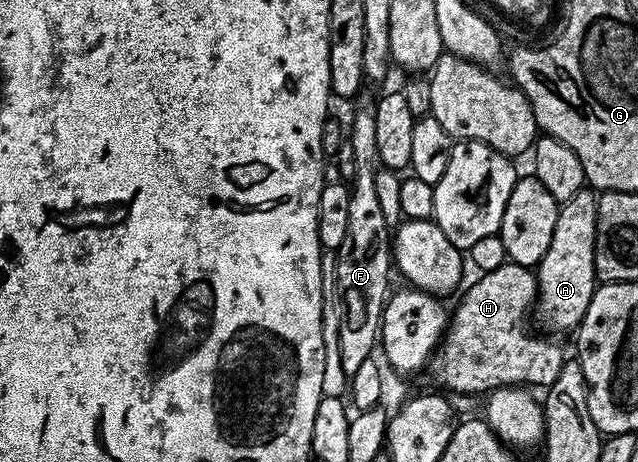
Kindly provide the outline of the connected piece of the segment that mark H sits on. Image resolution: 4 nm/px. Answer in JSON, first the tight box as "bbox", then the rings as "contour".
{"bbox":[433,261,565,395],"contour":[[[503,261],[500,267],[495,267],[492,271],[487,271],[467,292],[463,295],[463,300],[456,305],[455,311],[453,307],[453,314],[450,316],[447,324],[447,330],[443,332],[443,338],[437,348],[437,354],[433,359],[433,368],[435,367],[435,379],[439,383],[451,383],[451,387],[455,391],[460,391],[463,395],[479,395],[496,391],[499,387],[517,387],[526,385],[528,388],[546,389],[553,385],[553,381],[557,381],[557,373],[561,373],[565,362],[563,351],[551,339],[542,339],[539,335],[534,335],[533,332],[527,331],[527,314],[532,314],[533,308],[537,303],[537,275],[530,267],[522,267],[510,261]]]}

